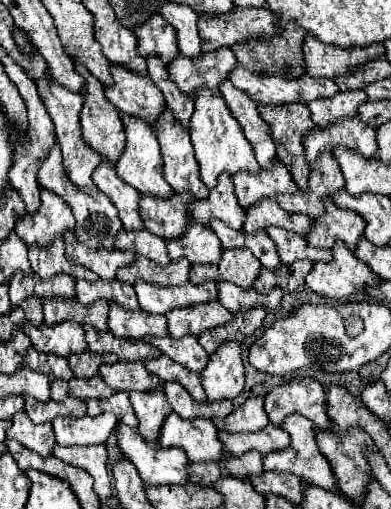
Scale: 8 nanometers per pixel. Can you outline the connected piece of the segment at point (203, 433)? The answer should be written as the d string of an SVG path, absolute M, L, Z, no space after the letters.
M170 413L164 421L158 445L182 447L194 463L218 463L226 457L218 429L210 419L182 419L176 413Z

